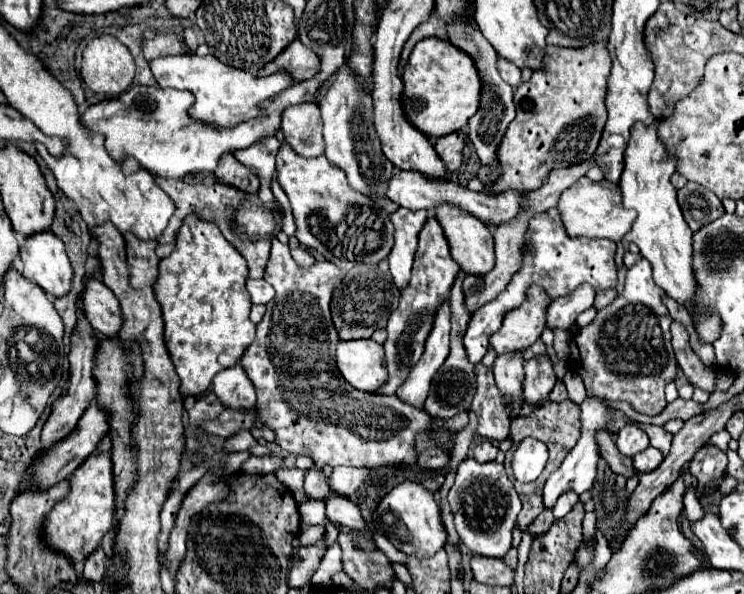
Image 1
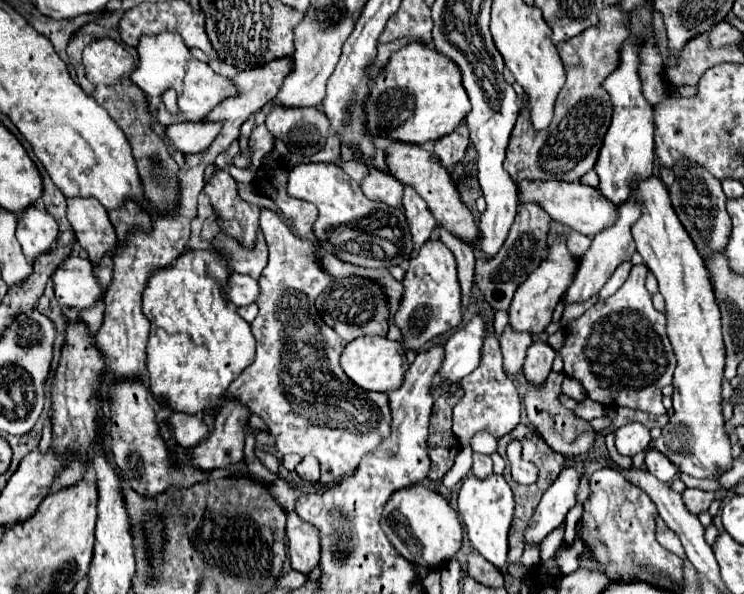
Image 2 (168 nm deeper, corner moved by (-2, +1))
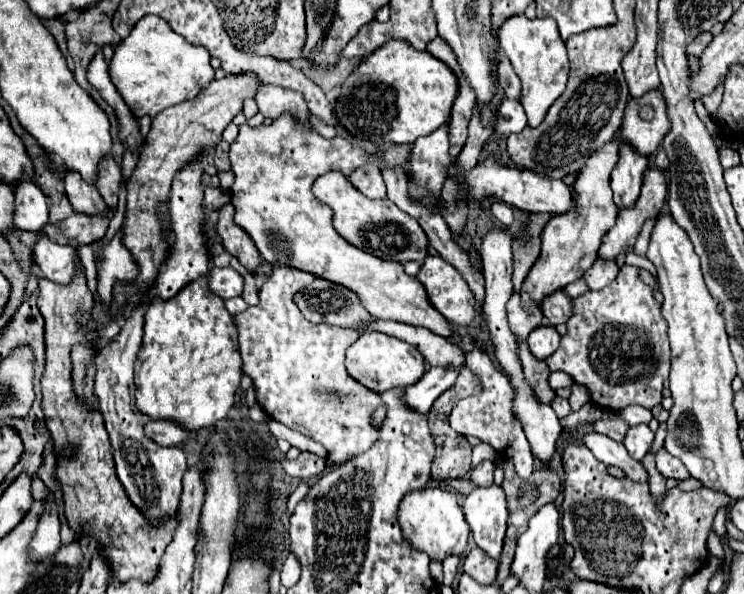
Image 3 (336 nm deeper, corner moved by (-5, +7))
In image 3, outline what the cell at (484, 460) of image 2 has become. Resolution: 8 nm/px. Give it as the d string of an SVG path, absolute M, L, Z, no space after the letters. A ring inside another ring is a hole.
M488 460L482 462L482 464L478 464L470 472L470 480L474 482L474 486L482 486L482 488L492 486L492 482L494 482L494 464L488 462Z

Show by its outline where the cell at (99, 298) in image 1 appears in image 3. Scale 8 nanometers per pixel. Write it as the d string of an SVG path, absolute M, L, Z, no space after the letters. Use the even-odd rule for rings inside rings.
M42 236L32 246L32 260L36 264L36 270L40 276L50 278L58 284L72 282L76 274L76 250L72 246L64 246L58 242L52 242L48 236Z

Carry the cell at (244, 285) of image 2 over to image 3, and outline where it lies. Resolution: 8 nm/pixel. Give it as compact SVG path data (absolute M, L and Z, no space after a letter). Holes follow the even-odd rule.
M212 268L208 272L208 280L210 280L210 284L208 284L210 292L224 300L240 296L242 288L244 288L242 276L232 268Z

